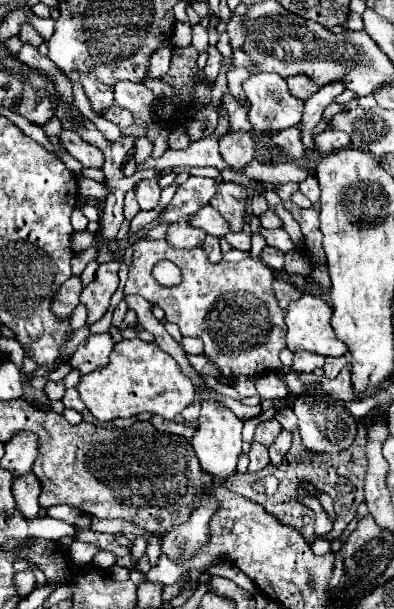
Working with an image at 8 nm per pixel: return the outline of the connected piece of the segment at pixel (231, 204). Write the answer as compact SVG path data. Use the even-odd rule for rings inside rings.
M224 182L218 186L216 196L210 200L210 206L224 214L224 220L230 224L230 232L240 232L244 228L244 214L250 202L250 194L244 186L234 182Z

